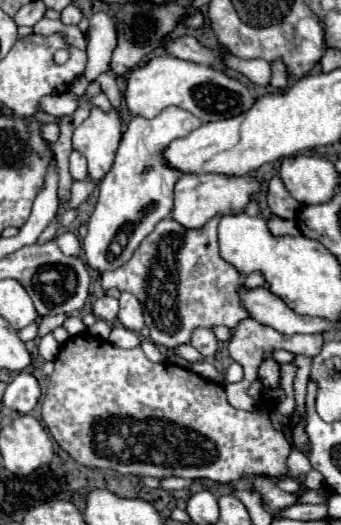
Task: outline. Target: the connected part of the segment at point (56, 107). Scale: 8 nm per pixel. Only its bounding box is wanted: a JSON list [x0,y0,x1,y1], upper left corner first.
[42,93,80,115]

